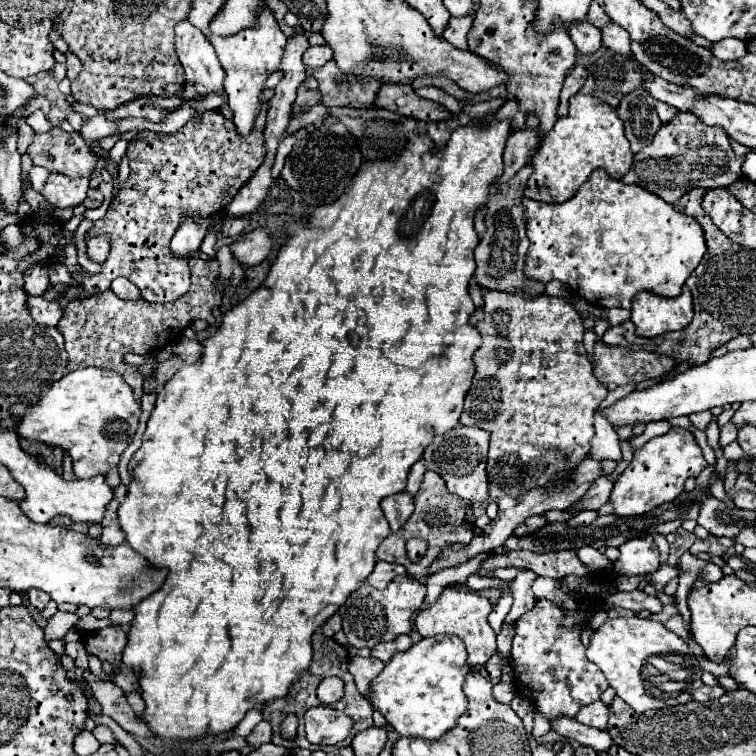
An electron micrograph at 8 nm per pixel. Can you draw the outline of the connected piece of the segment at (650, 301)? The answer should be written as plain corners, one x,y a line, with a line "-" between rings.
688,286
676,298
658,296
654,292
640,292
632,302
630,320
638,336
658,336
670,330
682,330
692,320
692,296

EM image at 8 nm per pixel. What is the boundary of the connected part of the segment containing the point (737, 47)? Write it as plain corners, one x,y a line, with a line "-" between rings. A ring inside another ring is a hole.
724,38
712,44
712,54
720,60
736,60
736,58
742,58
746,52
748,52
746,42
738,38

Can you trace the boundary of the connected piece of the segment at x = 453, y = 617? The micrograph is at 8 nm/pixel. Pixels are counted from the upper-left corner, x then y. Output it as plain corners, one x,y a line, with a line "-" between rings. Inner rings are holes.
448,586
432,606
418,612
416,630
420,632
420,636
436,636
436,634
460,636
466,644
470,666
478,666
478,664
486,664
490,656
496,652
496,632
488,624
490,612
492,612
492,606
488,598
482,598
480,594
470,590
456,590

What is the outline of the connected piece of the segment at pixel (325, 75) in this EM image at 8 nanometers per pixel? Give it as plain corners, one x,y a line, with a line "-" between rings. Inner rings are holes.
330,60
322,68
314,70
314,78
318,80
318,88
320,88
322,96
324,96
322,104
340,106
340,108
370,108
370,106
374,106
374,100
378,96
378,90
382,86
382,82
378,82
374,78
358,78
358,80
348,82
348,80
338,80
336,74
340,74
340,70
338,70
334,60

